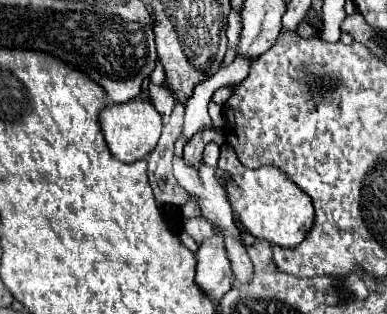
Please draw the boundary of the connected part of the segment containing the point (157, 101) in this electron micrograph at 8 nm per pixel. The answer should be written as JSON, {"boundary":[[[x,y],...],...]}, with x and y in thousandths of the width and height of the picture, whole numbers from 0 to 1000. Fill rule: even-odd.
{"boundary":[[[388,268],[388,312],[393,312],[393,338],[403,344],[403,357],[419,369],[419,389],[429,395],[434,376],[439,376],[439,363],[444,363],[444,344],[450,344],[444,293],[434,280]]]}

